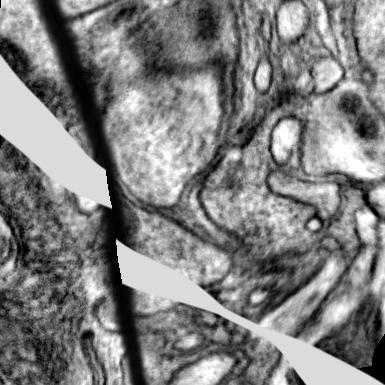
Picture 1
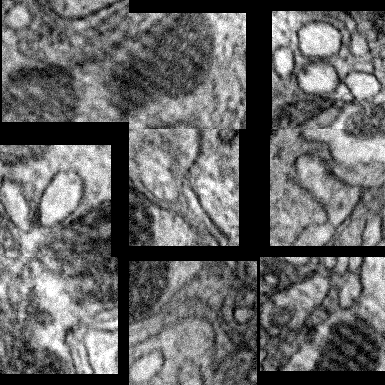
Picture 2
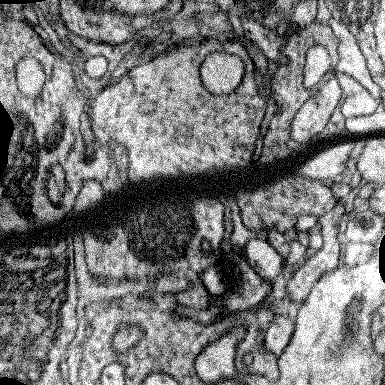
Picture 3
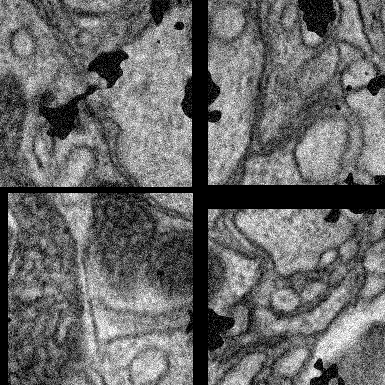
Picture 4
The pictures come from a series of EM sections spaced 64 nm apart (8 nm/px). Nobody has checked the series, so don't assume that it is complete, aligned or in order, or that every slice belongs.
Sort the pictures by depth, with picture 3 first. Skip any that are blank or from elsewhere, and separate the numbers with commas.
3, 4, 1, 2

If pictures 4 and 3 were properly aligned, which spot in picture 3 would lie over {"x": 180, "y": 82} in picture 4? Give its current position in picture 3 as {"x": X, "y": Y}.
{"x": 189, "y": 111}

